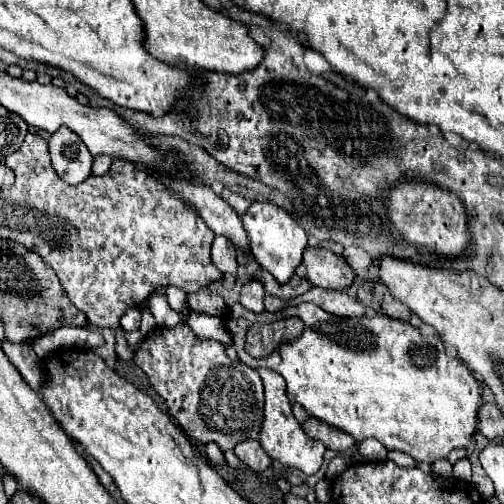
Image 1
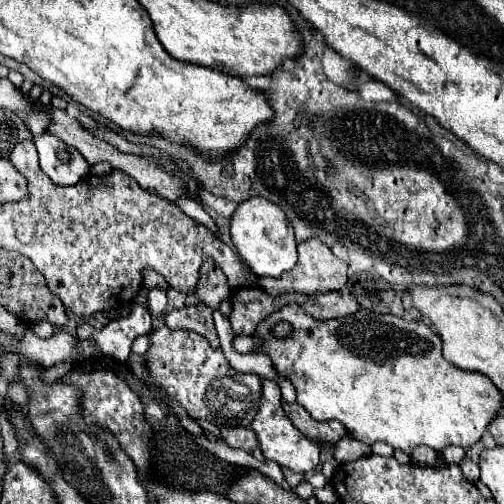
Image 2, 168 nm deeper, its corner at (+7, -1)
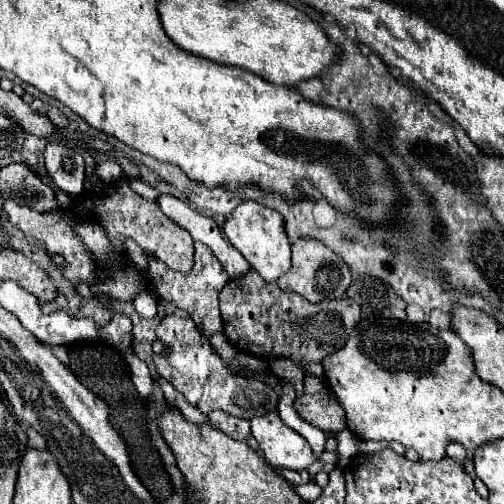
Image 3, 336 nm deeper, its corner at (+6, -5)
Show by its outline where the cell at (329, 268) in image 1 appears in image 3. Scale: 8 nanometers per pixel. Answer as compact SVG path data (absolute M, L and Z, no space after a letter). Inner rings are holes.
M304 237L292 245L292 267L288 273L284 273L278 279L278 285L280 285L280 289L286 289L286 291L290 289L290 291L302 295L310 303L320 303L326 299L340 299L346 295L346 289L350 287L350 269L326 245L322 245L316 239Z

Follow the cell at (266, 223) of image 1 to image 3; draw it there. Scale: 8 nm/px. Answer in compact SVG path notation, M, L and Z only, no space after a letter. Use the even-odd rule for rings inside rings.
M256 201L240 203L230 219L222 225L228 241L244 255L252 269L256 269L264 281L276 281L290 269L290 243L284 231L284 219L274 209L268 209Z

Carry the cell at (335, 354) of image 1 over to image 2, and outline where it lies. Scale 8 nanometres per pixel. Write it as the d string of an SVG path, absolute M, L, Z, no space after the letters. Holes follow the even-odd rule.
M291 303L261 321L253 337L261 341L259 347L253 349L253 353L265 353L271 357L279 377L293 383L297 403L301 403L301 407L305 407L309 415L313 415L313 419L337 419L345 425L347 433L353 439L367 445L383 441L407 455L411 455L419 445L427 445L435 451L443 451L447 445L469 449L483 437L489 421L501 409L503 399L497 387L481 373L463 371L447 363L441 355L439 335L423 321L405 321L401 317L361 309L353 315L347 315L345 319L329 319L329 323L317 323L317 319L305 315L301 307ZM277 321L295 323L295 335L285 341L273 339L269 331Z

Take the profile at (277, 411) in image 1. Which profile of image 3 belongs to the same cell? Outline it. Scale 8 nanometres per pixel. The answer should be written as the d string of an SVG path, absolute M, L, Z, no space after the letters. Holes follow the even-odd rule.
M266 413L258 419L252 419L250 425L254 439L272 467L300 471L310 467L317 459L332 465L338 464L336 451L325 450L320 457L316 457L306 439L286 427L278 413Z

